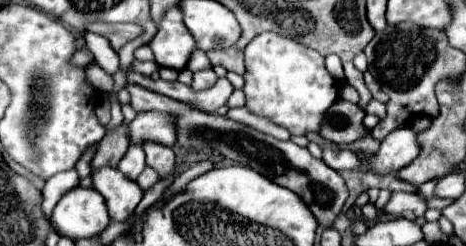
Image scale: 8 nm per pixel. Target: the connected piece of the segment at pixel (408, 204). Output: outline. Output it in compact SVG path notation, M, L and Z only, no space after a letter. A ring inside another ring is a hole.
M392 193L388 205L384 207L384 213L390 213L390 215L402 215L404 211L414 211L418 217L422 217L428 209L428 203L426 199L420 195L420 193Z

